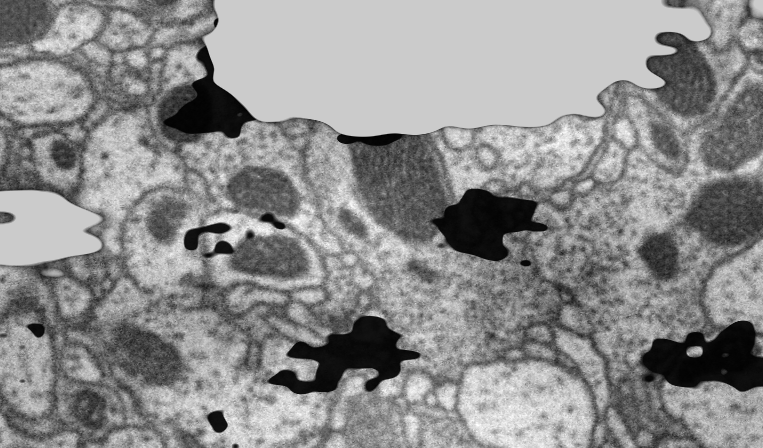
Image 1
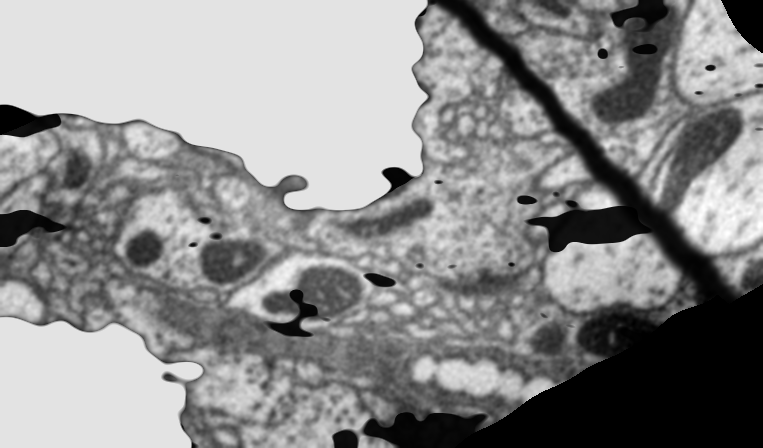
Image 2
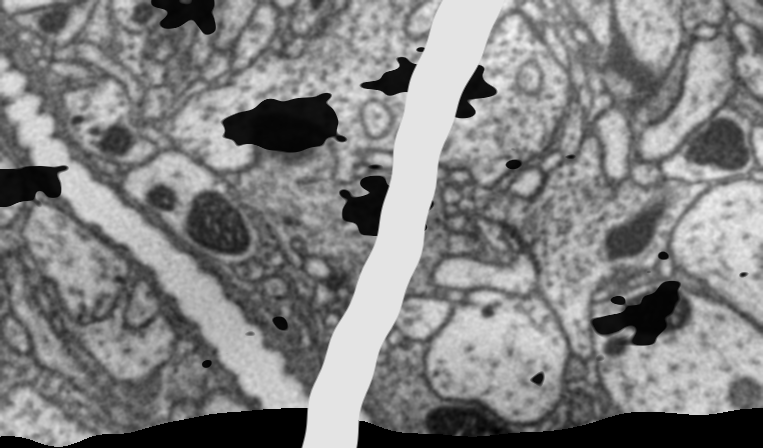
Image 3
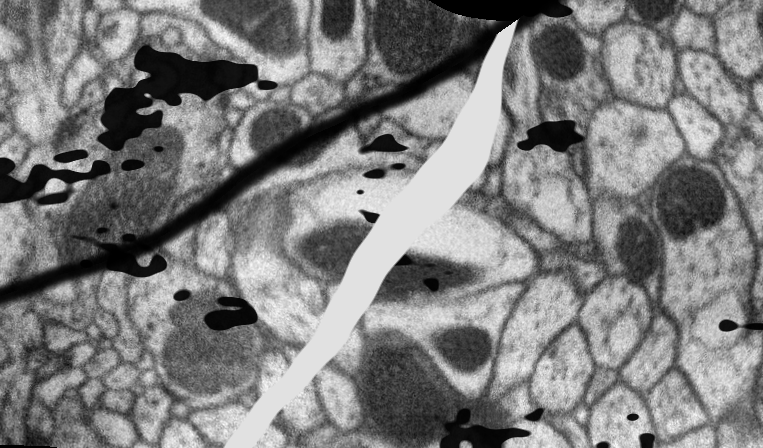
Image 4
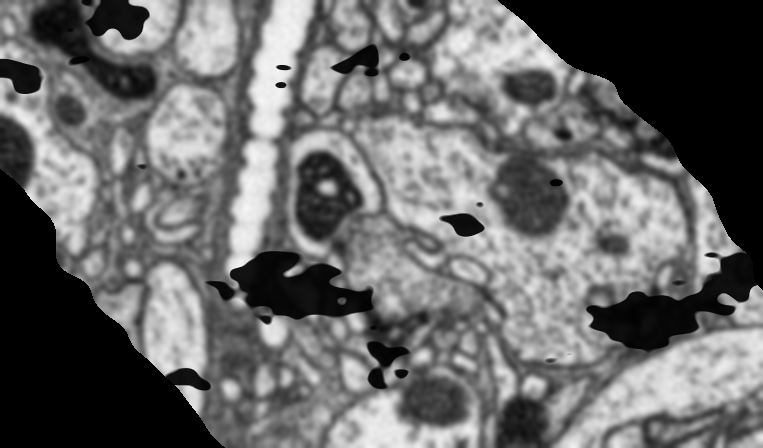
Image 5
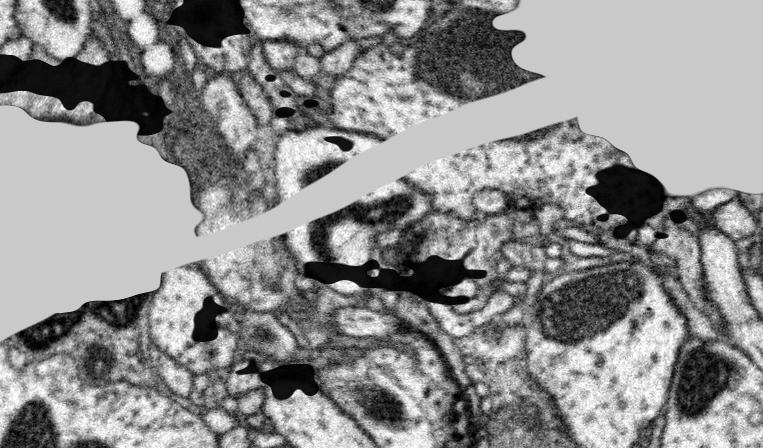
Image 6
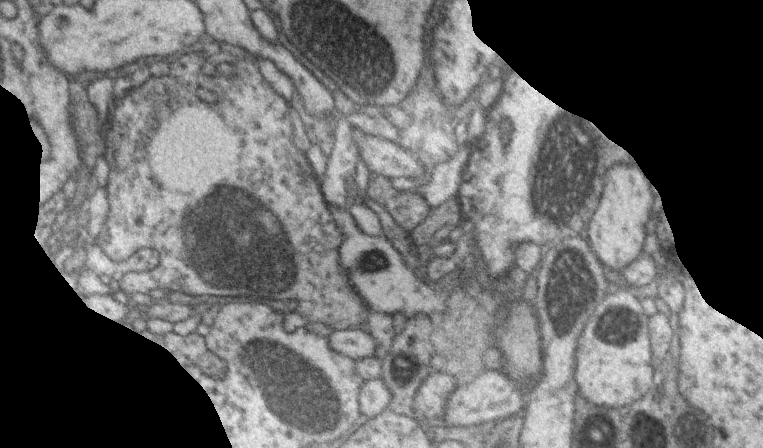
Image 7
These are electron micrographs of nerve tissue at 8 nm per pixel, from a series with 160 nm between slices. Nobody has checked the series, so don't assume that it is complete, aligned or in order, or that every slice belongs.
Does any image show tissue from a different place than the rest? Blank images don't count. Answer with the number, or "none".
4

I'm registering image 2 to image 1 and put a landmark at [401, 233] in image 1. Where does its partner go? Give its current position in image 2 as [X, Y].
[401, 200]

